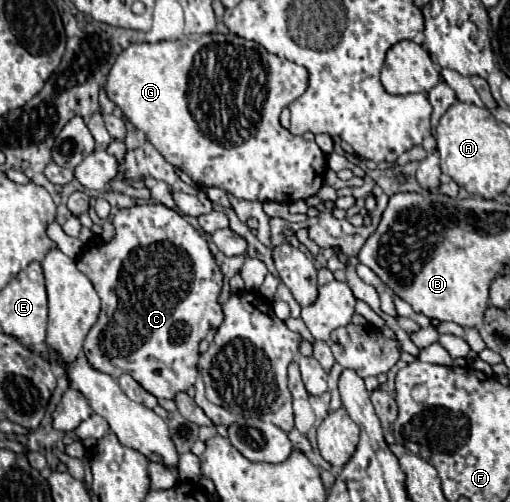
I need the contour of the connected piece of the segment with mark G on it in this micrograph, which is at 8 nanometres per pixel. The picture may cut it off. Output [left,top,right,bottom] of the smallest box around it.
[106,34,326,204]

